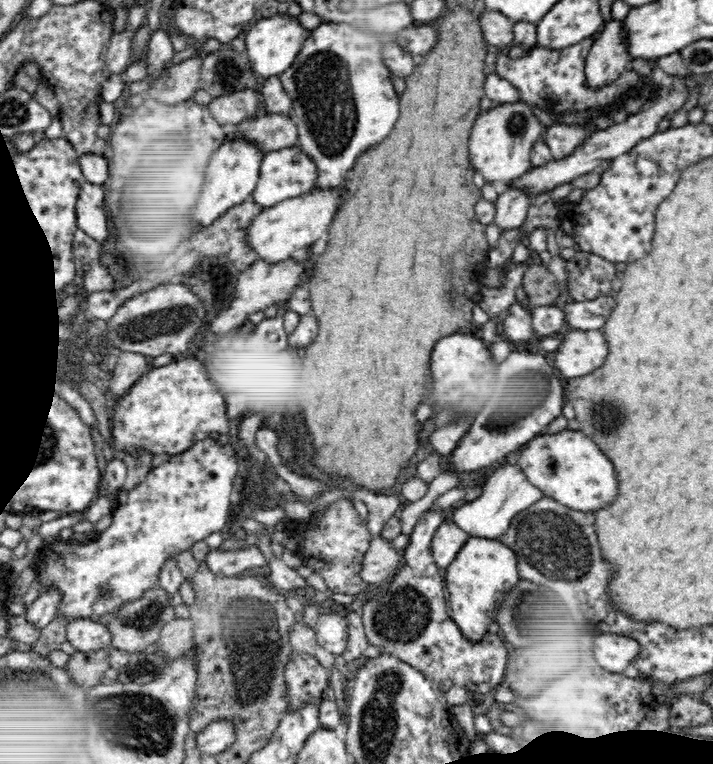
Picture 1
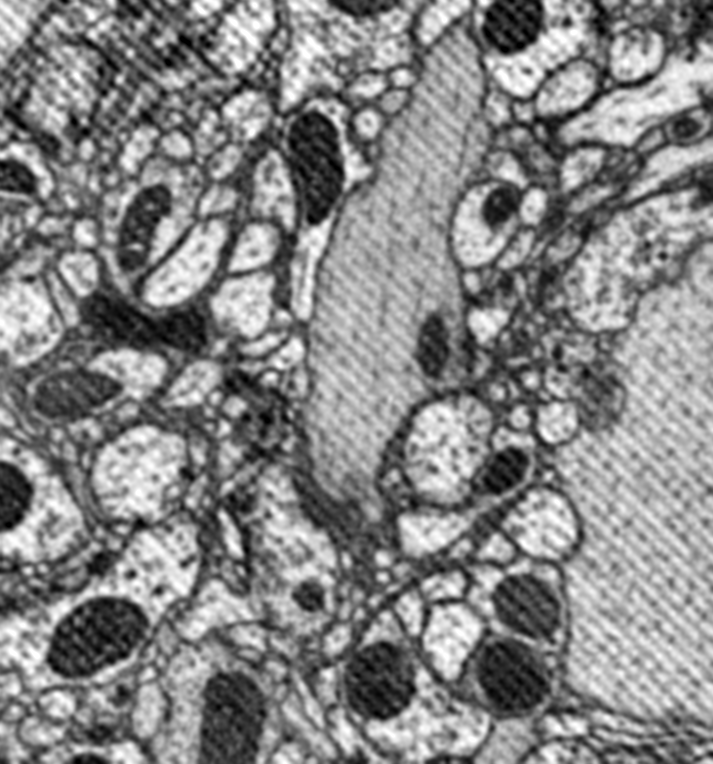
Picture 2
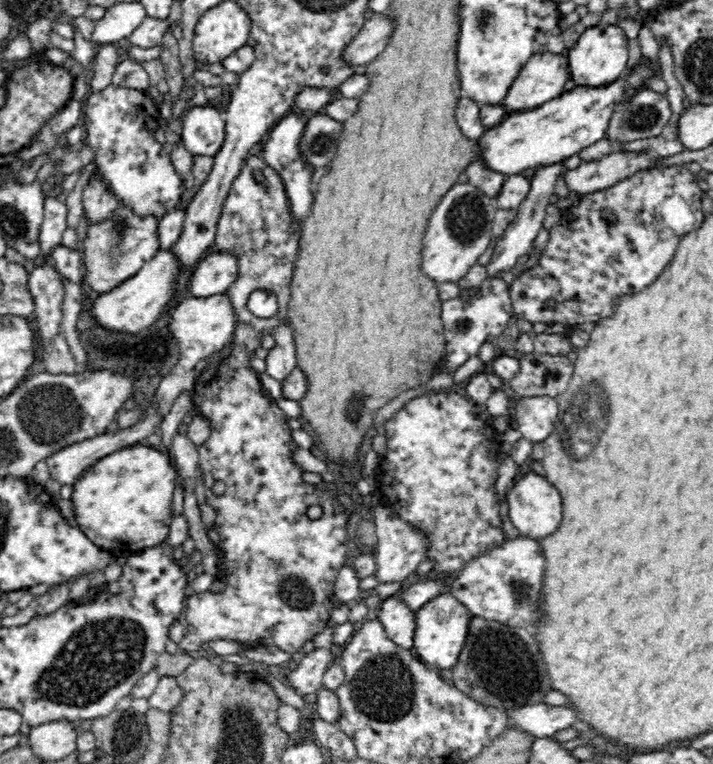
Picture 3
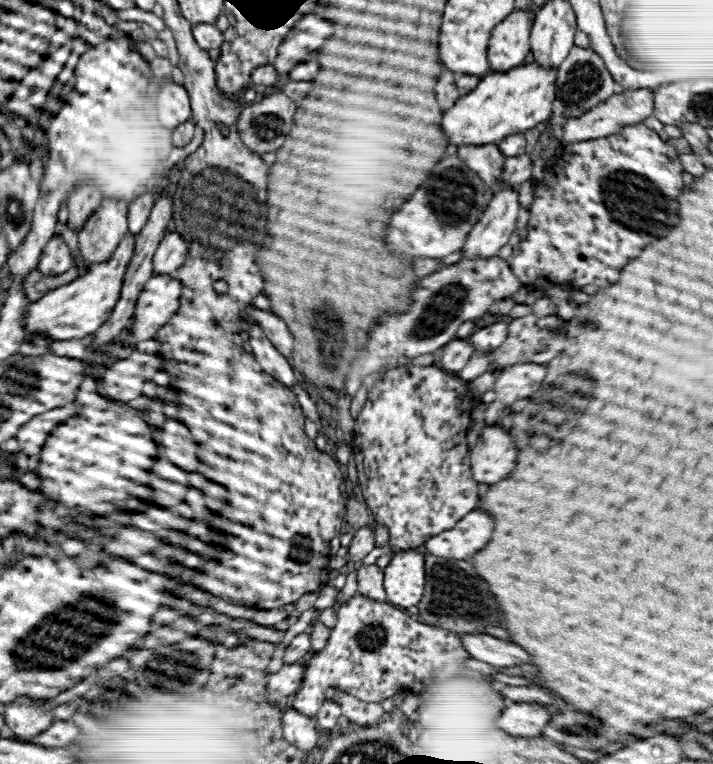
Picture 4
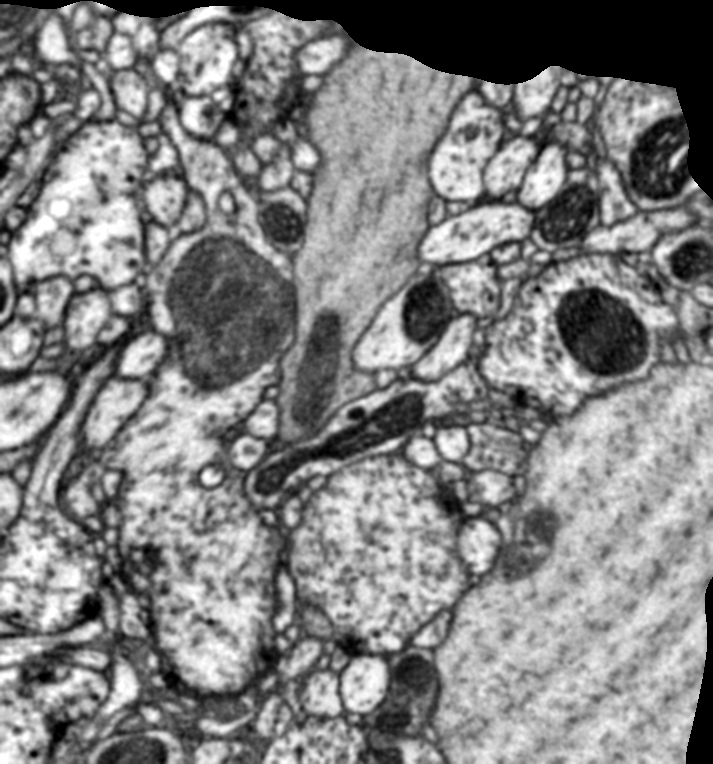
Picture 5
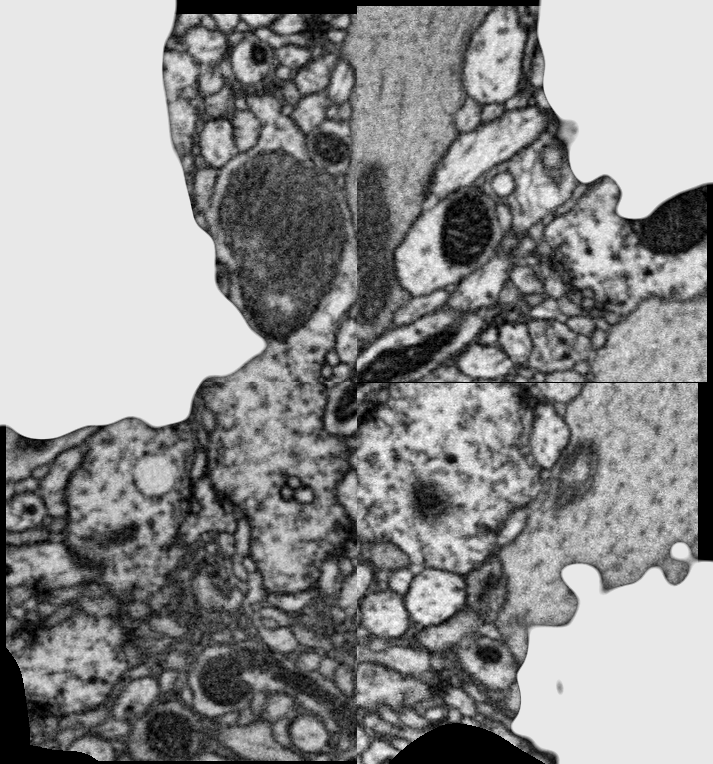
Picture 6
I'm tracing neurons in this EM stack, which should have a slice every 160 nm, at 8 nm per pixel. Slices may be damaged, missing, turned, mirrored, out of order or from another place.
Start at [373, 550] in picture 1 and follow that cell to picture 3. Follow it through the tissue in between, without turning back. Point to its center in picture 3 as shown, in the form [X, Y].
[305, 678]

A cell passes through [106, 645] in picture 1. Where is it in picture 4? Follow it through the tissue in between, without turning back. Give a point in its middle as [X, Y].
[27, 720]

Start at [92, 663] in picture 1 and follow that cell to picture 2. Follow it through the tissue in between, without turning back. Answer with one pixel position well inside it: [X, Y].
[34, 730]

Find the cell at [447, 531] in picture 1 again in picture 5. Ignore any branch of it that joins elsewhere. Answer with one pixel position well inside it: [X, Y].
[321, 696]

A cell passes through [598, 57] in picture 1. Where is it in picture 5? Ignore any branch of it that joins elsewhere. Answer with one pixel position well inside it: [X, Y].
[454, 345]

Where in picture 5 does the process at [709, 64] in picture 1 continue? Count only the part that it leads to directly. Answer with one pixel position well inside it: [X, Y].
[576, 209]

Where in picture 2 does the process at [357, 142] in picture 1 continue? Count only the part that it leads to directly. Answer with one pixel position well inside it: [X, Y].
[315, 140]

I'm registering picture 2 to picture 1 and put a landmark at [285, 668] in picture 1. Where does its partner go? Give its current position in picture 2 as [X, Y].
[261, 726]

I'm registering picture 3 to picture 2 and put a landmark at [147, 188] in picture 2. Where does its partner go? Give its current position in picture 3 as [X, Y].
[121, 203]

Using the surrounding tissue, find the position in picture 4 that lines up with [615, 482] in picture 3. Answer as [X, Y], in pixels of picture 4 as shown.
[594, 440]

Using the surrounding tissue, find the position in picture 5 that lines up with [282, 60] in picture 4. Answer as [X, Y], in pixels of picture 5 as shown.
[293, 135]

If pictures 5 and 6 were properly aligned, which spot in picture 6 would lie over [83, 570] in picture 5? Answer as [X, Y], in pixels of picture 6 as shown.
[179, 463]

